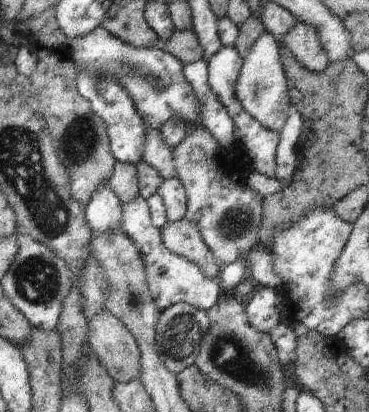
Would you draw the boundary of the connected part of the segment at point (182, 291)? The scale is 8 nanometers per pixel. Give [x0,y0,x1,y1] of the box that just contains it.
[121,196,224,311]

